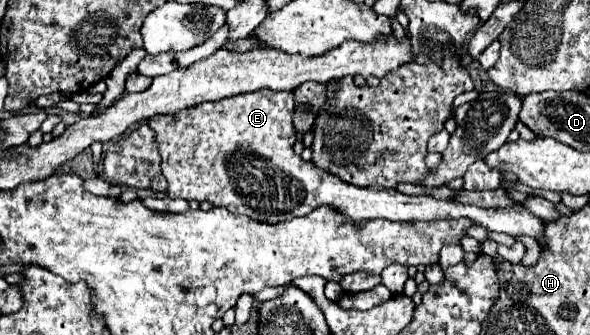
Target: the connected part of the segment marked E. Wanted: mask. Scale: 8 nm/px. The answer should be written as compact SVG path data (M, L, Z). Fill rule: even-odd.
M259 89L255 93L181 109L173 115L151 117L149 125L157 133L163 175L169 183L167 195L185 201L209 201L213 207L227 207L231 213L249 215L255 221L267 223L287 221L307 215L321 205L331 205L355 221L439 221L449 217L469 217L477 225L495 233L507 233L513 237L529 235L537 243L545 241L545 223L519 205L505 209L479 209L475 205L437 201L427 195L409 197L397 189L385 189L379 185L357 187L315 167L311 161L303 161L293 151L293 143L297 141L293 107L291 93ZM233 173L239 173L239 181L253 181L251 187L237 187Z

